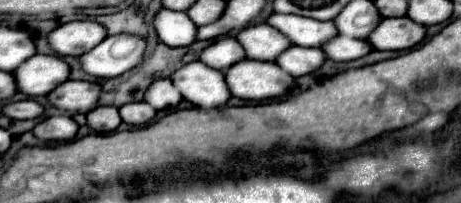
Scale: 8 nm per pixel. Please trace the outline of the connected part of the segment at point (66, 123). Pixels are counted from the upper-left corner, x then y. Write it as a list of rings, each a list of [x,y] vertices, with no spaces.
[[[58,115],[58,117],[48,117],[40,121],[32,133],[40,141],[72,141],[78,133],[78,125],[72,117],[68,115]]]

